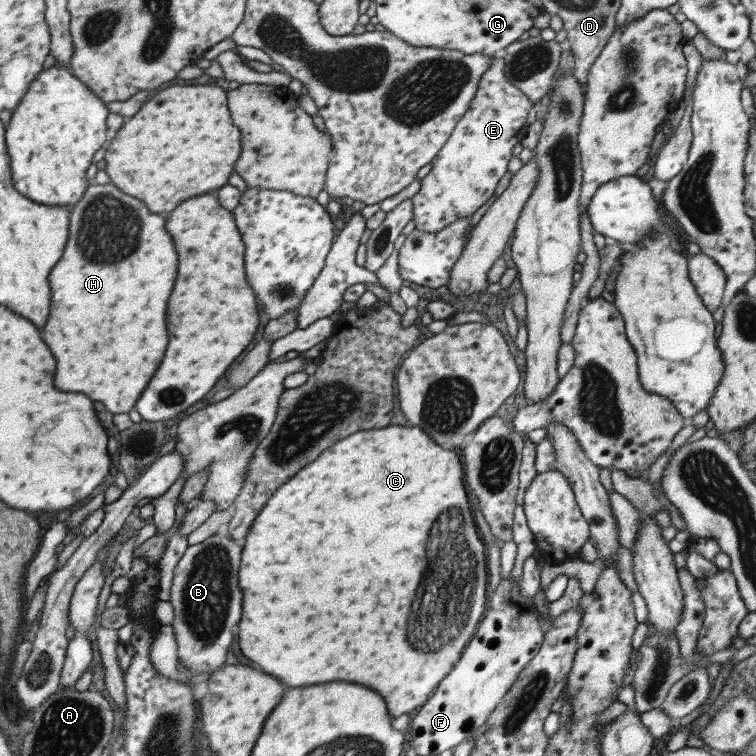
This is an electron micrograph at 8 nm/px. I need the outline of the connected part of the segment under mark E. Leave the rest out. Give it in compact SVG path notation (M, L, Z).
M491 58L470 106L432 160L428 174L422 179L422 187L411 200L414 203L416 230L433 234L453 222L474 215L494 196L500 179L506 175L514 146L525 137L528 126L526 116L533 102L510 84L504 67L503 58Z

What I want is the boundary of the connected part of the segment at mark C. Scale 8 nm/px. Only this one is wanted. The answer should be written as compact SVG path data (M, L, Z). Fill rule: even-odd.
M396 425L382 428L382 430L364 430L332 444L314 462L310 462L294 478L290 478L290 482L286 482L282 488L274 492L274 496L264 504L262 512L258 514L258 518L254 520L248 532L248 540L242 548L242 564L240 564L240 576L238 576L238 584L244 594L242 620L238 624L240 628L238 642L240 642L242 654L248 660L256 662L264 672L276 676L286 686L310 686L310 684L324 684L324 682L334 682L334 680L362 682L366 686L376 688L382 694L391 718L398 718L402 714L412 715L432 696L442 679L455 667L487 610L486 588L489 580L486 575L488 572L487 546L477 525L474 526L473 512L470 514L471 507L468 504L470 504L468 494L464 490L464 470L462 470L458 456L452 450L442 450L420 428L414 428L414 426L404 428L402 425Z

